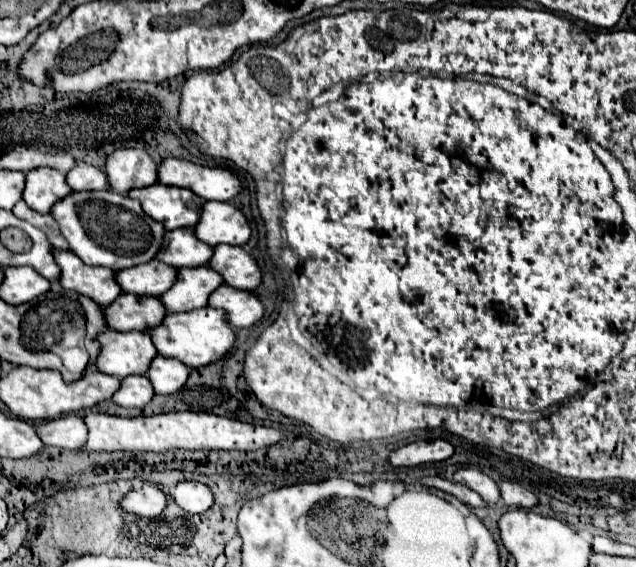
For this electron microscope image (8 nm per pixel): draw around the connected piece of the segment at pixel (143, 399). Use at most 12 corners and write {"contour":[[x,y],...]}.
{"contour":[[126,376],[112,400],[142,408],[154,390],[146,376]]}

